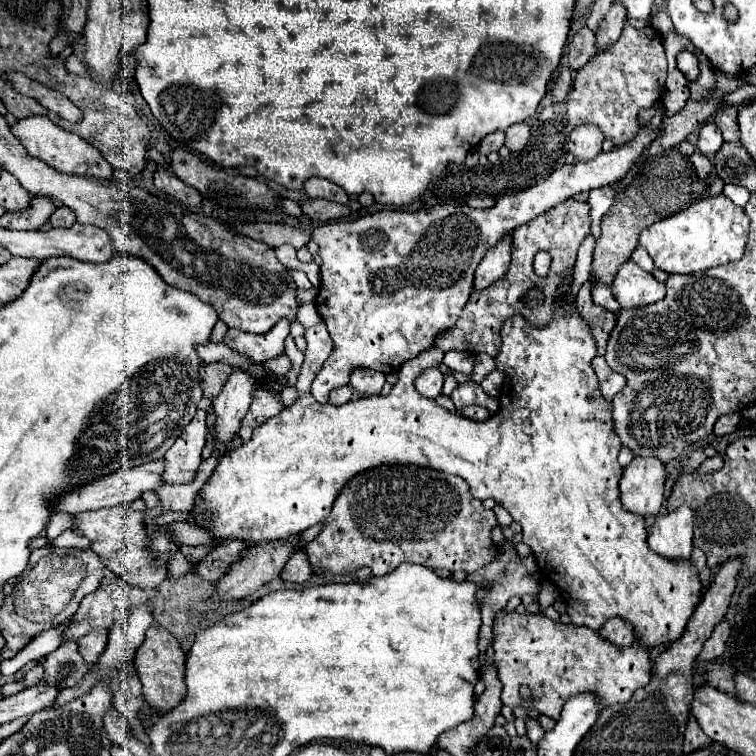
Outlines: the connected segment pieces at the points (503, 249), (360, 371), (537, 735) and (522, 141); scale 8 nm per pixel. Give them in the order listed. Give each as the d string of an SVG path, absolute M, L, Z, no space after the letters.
M506 234L486 252L486 258L482 258L482 262L478 264L474 288L482 290L492 282L496 282L500 276L504 276L504 272L510 266L510 252L512 252L512 238L510 234Z
M356 368L350 374L350 386L358 388L358 392L372 392L382 390L384 386L384 374L368 368Z
M528 718L526 720L527 725L527 736L530 738L531 742L536 744L542 739L545 731L539 724L539 722L533 718Z
M526 122L514 124L506 130L506 148L512 152L518 152L526 146L528 138L530 138L530 126Z

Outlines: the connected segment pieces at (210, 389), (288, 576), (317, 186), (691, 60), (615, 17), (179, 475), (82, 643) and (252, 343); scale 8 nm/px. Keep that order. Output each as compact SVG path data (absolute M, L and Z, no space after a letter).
M214 362L214 364L202 364L200 366L200 386L202 386L202 394L206 398L216 398L222 390L222 386L226 384L228 376L236 370L244 370L250 376L254 377L250 370L240 368L240 366L228 366L224 362Z
M294 552L280 574L284 582L294 582L294 584L304 584L310 576L312 576L312 570L304 552Z
M310 178L304 182L304 192L310 196L310 198L326 198L326 200L334 200L334 202L340 202L340 204L348 204L348 194L332 184L330 180L322 180L322 178Z
M680 52L678 54L678 70L686 76L686 80L696 80L698 74L700 74L700 68L698 68L698 58L692 54L692 52Z
M612 4L610 12L604 16L604 20L600 22L594 38L596 38L596 54L600 54L602 50L608 50L612 44L618 42L622 28L626 24L626 8Z
M196 412L194 420L182 430L180 438L164 454L166 466L162 480L166 484L192 484L194 474L202 462L202 448L206 442L206 412Z
M92 630L90 634L78 640L78 650L88 664L96 664L106 644L108 644L108 630Z
M282 318L268 334L248 334L230 328L224 336L224 344L244 356L250 362L262 364L270 358L284 354L284 340L290 334L290 320Z

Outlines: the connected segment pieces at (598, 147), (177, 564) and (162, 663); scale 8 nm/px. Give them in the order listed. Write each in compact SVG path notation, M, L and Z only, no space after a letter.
M584 124L572 130L568 150L574 154L574 158L588 160L588 158L596 158L602 152L602 142L604 142L604 134L600 132L600 128L596 124Z
M180 550L170 552L170 562L168 562L168 566L166 566L168 574L172 574L174 578L180 578L180 576L190 574L192 568L194 568L194 564L192 564Z
M150 626L142 646L136 652L134 664L136 664L138 678L142 682L144 700L154 710L154 714L166 714L184 700L186 696L186 682L184 682L186 656L180 650L178 640L170 636L166 630L162 630L162 626Z

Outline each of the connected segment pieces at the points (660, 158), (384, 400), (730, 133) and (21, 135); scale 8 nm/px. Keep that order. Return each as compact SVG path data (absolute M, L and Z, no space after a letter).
M678 146L640 162L640 168L634 174L632 182L624 190L616 192L614 204L602 216L602 236L596 242L592 260L592 270L596 278L610 284L618 268L630 258L632 250L638 246L638 234L642 232L642 228L648 228L662 218L686 210L690 204L704 196L702 192L706 192L706 184L696 176L690 158L680 154Z
M566 278L560 286L558 286L558 292L556 292L556 300L554 300L554 314L552 314L552 320L544 326L534 326L530 322L524 320L524 316L516 314L516 316L510 316L502 330L500 330L500 336L502 336L502 348L498 352L498 356L494 358L496 362L496 370L504 372L504 384L502 384L502 390L500 390L500 408L498 412L490 418L490 420L484 420L484 422L476 422L476 420L466 420L464 416L460 416L458 412L450 412L442 406L438 406L434 400L430 398L422 398L416 388L414 388L414 378L428 368L437 368L443 360L444 352L435 347L430 350L426 350L412 358L406 360L400 370L398 370L398 382L392 386L390 394L388 396L366 396L366 398L358 398L358 400L350 400L348 404L344 406L330 406L330 404L318 404L314 402L312 394L310 394L310 384L312 384L314 378L322 368L324 360L330 356L332 352L332 342L330 342L330 334L326 330L326 324L324 322L318 322L316 326L308 328L304 338L308 342L308 348L304 352L304 362L302 362L302 370L300 370L300 378L296 382L296 388L300 392L300 400L296 400L290 408L282 410L278 416L274 418L268 418L262 426L258 426L254 430L254 436L244 442L240 448L236 450L230 450L226 456L220 458L220 464L216 466L216 470L212 472L212 476L208 478L208 482L204 484L204 488L200 490L200 496L202 496L202 510L206 514L212 516L212 520L208 522L208 532L212 536L220 536L220 538L238 538L238 540L248 540L248 542L268 542L268 540L276 540L276 538L286 538L288 534L300 534L304 532L306 528L322 522L330 510L332 510L332 504L336 500L336 496L340 494L340 490L356 476L356 474L362 474L366 470L372 470L374 466L394 466L394 464L404 464L404 466L418 466L418 468L432 468L432 470L438 470L438 472L446 472L446 474L456 474L456 476L462 476L468 486L470 486L470 494L478 500L486 500L486 498L492 498L496 500L496 504L504 506L508 510L508 514L520 522L522 526L522 540L532 548L534 556L536 556L536 562L538 562L538 568L542 576L546 576L544 580L552 582L558 590L560 590L560 596L564 598L566 606L568 606L568 616L572 620L574 626L588 626L592 630L600 630L600 626L608 620L608 618L622 618L626 622L630 622L630 626L634 628L634 634L636 634L636 640L642 642L642 646L646 648L656 648L660 644L666 644L666 642L674 642L678 640L684 630L686 630L686 624L690 620L690 616L694 614L694 608L698 606L700 602L700 594L702 594L702 582L698 578L698 570L692 566L690 560L670 560L670 558L664 558L660 554L654 554L650 548L648 548L648 532L644 530L644 518L638 516L638 514L630 514L628 510L624 510L622 502L620 502L620 490L618 490L618 482L622 478L622 472L620 472L620 464L618 464L618 452L620 452L620 438L618 434L614 432L614 420L612 420L612 404L608 400L602 398L602 392L600 392L600 384L598 384L598 378L596 378L596 372L592 368L592 358L596 356L596 340L590 332L590 326L582 320L582 316L578 314L576 310L576 304L568 300L570 296L570 290L572 290L572 284L574 284L574 278Z
M734 106L718 108L718 112L714 114L714 122L716 122L716 126L720 128L720 132L724 136L724 142L738 142L740 140L736 114L738 114L738 110Z
M28 116L26 120L18 120L14 126L10 126L12 134L20 140L20 144L26 148L26 152L42 162L46 162L50 168L64 172L64 174L76 174L76 176L94 176L94 178L112 178L112 166L102 158L102 154L90 146L86 140L78 138L76 134L70 134L50 122L46 116Z

